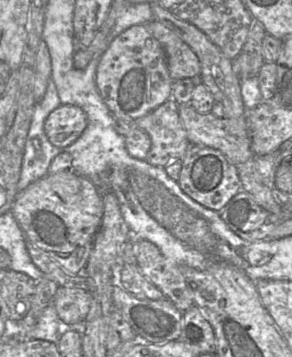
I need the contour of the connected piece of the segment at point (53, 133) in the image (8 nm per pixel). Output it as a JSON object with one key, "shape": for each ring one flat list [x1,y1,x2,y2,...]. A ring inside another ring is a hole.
{"shape":[[61,104,45,120,44,131,56,147,67,147,74,143,87,126,85,112,75,105]]}

